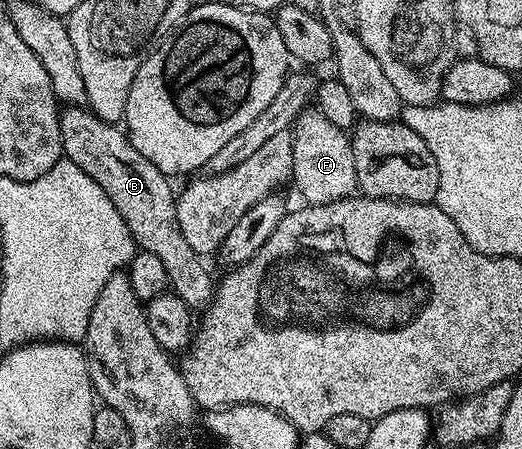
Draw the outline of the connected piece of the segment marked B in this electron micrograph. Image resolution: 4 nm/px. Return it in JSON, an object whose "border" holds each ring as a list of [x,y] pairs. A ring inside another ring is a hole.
{"border":[[[66,106],[60,116],[59,137],[64,158],[79,165],[79,169],[111,197],[111,205],[119,209],[119,217],[123,217],[134,244],[140,250],[155,253],[155,257],[163,261],[172,294],[178,295],[190,309],[208,307],[213,299],[215,279],[205,272],[202,256],[187,245],[183,229],[179,229],[175,187],[173,191],[170,176],[155,169],[155,165],[131,145],[128,134],[118,124],[103,121],[88,106]]]}

